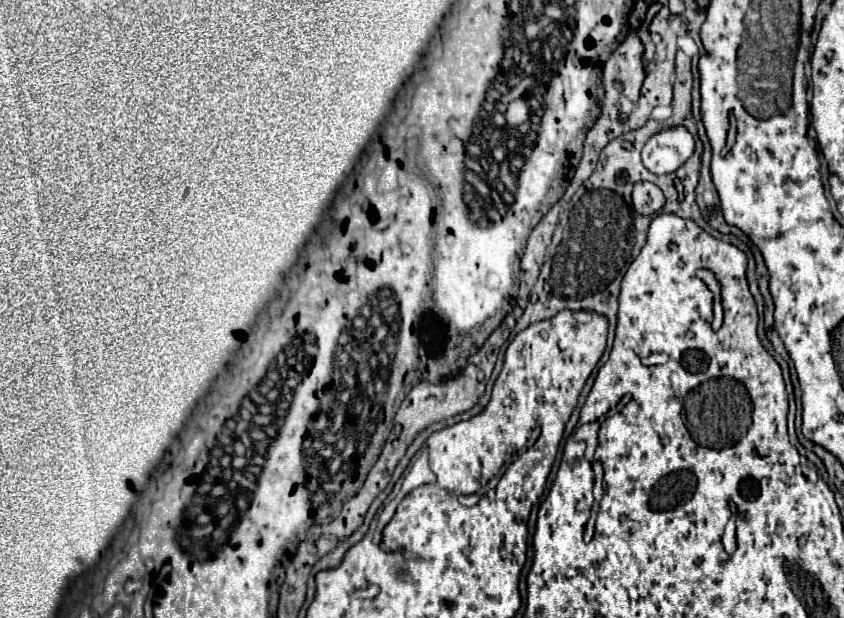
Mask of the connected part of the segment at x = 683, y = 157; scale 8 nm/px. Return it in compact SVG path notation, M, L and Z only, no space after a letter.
M682 125L666 127L646 141L642 149L642 163L656 175L668 175L676 173L692 153L694 137L690 131Z

